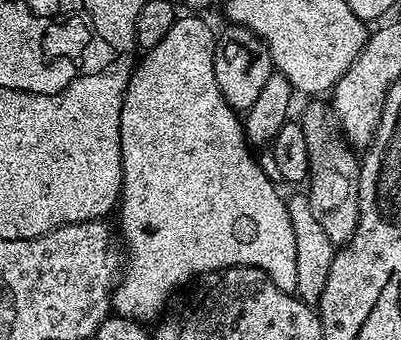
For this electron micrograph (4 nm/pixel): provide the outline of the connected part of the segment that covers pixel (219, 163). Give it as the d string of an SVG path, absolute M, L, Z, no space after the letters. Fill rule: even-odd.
M183 16L176 17L173 28L169 30L169 33L161 40L161 44L157 44L152 50L146 51L136 61L132 71L131 79L127 85L127 91L123 94L123 107L121 108L121 156L123 157L123 189L121 191L121 197L117 203L117 215L119 214L119 226L117 225L117 234L121 239L122 245L125 247L125 273L122 275L121 281L115 287L115 293L113 295L113 310L116 315L125 318L131 318L142 324L150 324L159 313L167 306L167 301L171 298L171 293L174 292L178 286L183 286L186 282L191 282L194 278L199 278L202 274L212 274L212 276L218 275L220 272L227 270L231 266L252 266L253 268L261 268L269 276L269 280L273 280L273 284L277 284L277 288L281 288L281 292L286 294L295 294L297 288L297 241L293 232L293 223L290 219L289 212L287 211L287 203L284 195L279 195L277 187L271 183L272 175L262 170L261 167L255 163L255 158L252 147L249 145L247 135L243 133L243 123L240 115L231 107L225 100L225 96L221 92L221 88L217 84L217 76L213 76L213 56L215 55L215 40L217 37L216 31L211 31L211 26L205 19L199 18L203 16L191 16L195 18L183 18Z

